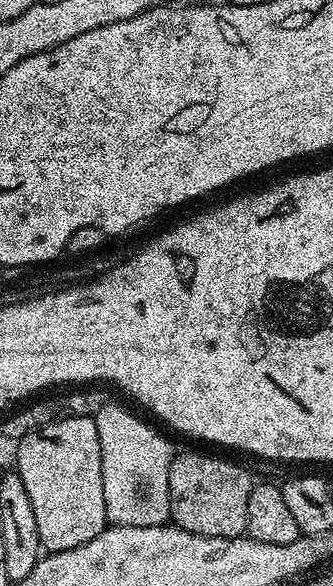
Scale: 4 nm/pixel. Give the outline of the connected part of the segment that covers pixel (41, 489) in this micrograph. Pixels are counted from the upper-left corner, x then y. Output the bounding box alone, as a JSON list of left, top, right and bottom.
[16,416,108,553]

